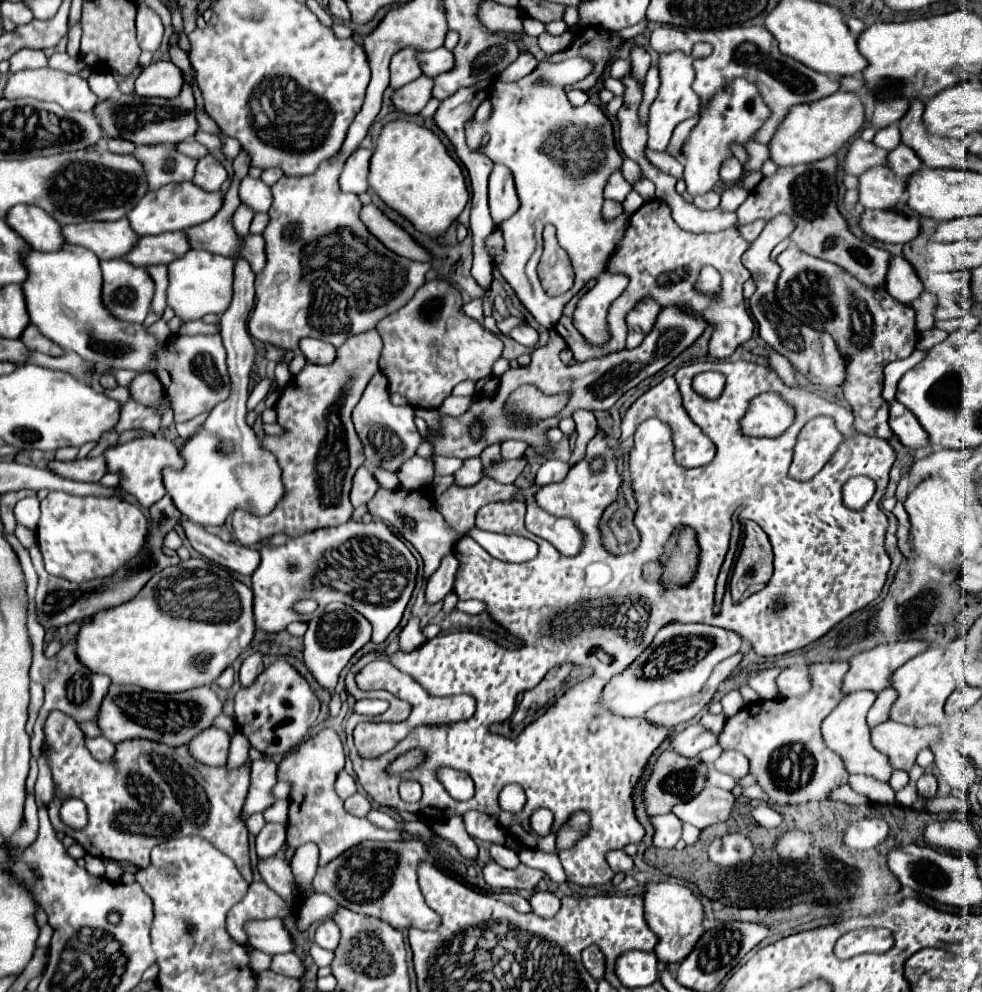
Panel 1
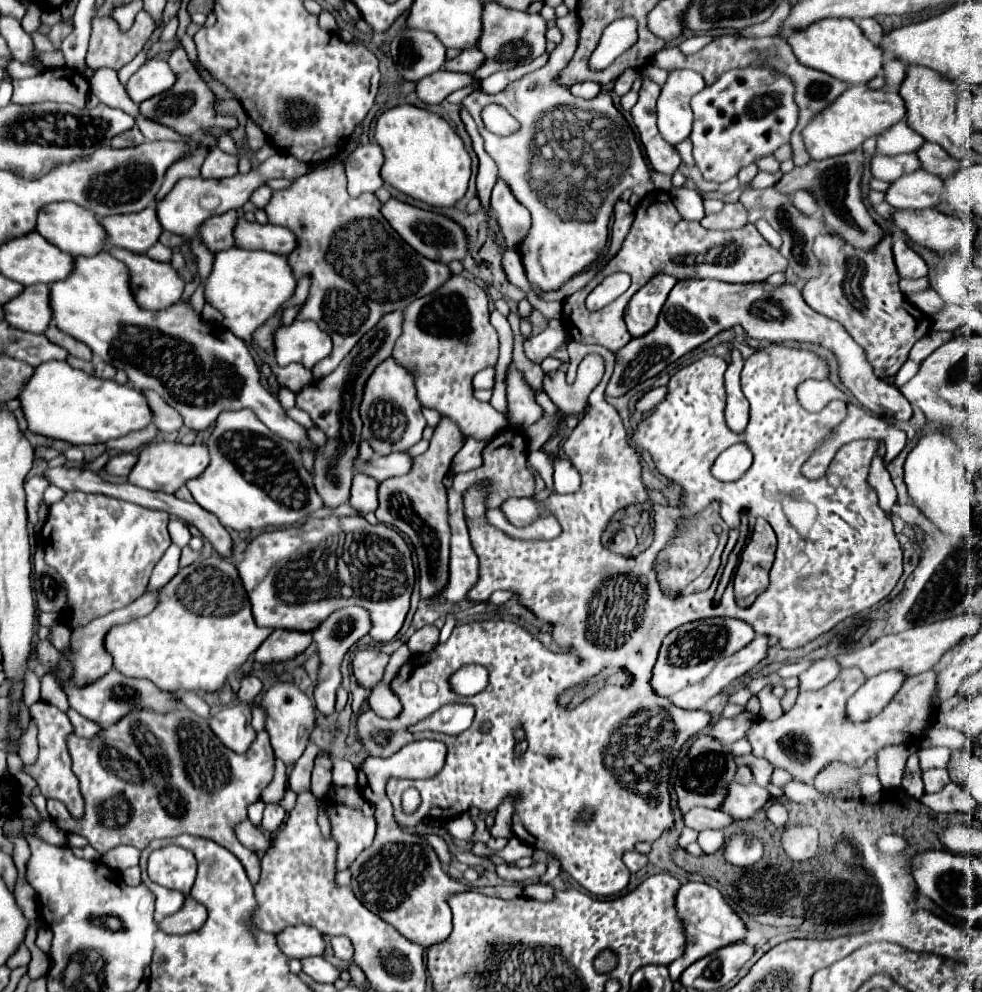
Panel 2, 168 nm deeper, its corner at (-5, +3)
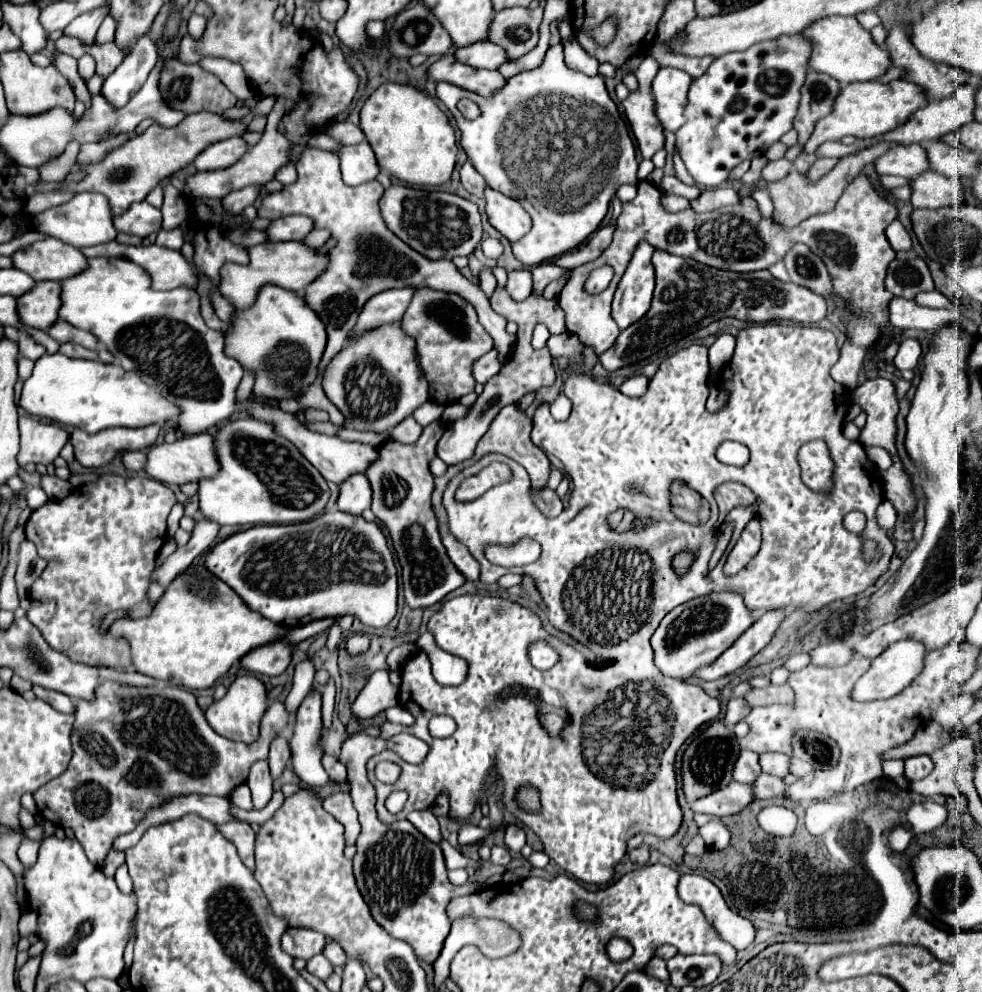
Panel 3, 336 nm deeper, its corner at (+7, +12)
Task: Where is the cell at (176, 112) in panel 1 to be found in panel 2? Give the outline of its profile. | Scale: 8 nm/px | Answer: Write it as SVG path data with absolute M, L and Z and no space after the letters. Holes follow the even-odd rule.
M182 44L174 46L174 50L170 52L170 68L176 72L178 82L172 86L172 90L152 96L146 102L140 104L140 114L152 122L158 122L162 126L168 126L172 130L176 130L182 136L196 136L206 128L236 128L238 122L230 116L220 116L214 112L212 108L212 98L214 94L210 92L208 84L200 78L198 70L194 68L194 64L188 60Z

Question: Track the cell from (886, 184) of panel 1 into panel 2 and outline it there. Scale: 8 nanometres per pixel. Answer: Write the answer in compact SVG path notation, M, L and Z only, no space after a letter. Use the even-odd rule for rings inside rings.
M916 170L890 182L884 200L898 210L922 210L934 208L940 202L940 192L940 178L926 174L924 170Z

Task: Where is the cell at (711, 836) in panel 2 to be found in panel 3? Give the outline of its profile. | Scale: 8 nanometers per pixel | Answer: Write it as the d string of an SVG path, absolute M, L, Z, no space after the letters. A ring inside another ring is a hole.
M712 821L700 827L700 835L706 841L708 849L724 849L730 843L730 831L720 821Z

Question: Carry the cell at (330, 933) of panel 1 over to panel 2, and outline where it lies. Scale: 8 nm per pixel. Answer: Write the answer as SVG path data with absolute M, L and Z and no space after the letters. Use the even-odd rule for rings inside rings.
M332 936L330 938L330 944L332 944L332 950L334 950L334 956L344 960L344 962L350 962L352 960L352 942L346 938L346 936Z

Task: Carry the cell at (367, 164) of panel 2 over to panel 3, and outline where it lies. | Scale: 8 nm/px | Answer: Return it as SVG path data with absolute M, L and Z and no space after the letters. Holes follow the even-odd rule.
M362 141L360 145L342 147L342 151L338 151L338 157L342 179L346 185L360 185L364 181L372 181L380 173L376 155L368 141Z

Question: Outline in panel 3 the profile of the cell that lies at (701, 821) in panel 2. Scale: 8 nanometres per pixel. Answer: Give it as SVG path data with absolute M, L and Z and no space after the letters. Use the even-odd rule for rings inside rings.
M732 781L730 785L718 789L714 795L708 795L706 799L698 799L692 803L692 809L696 813L708 813L708 815L734 815L740 813L746 805L754 801L754 787L752 783L738 783Z

